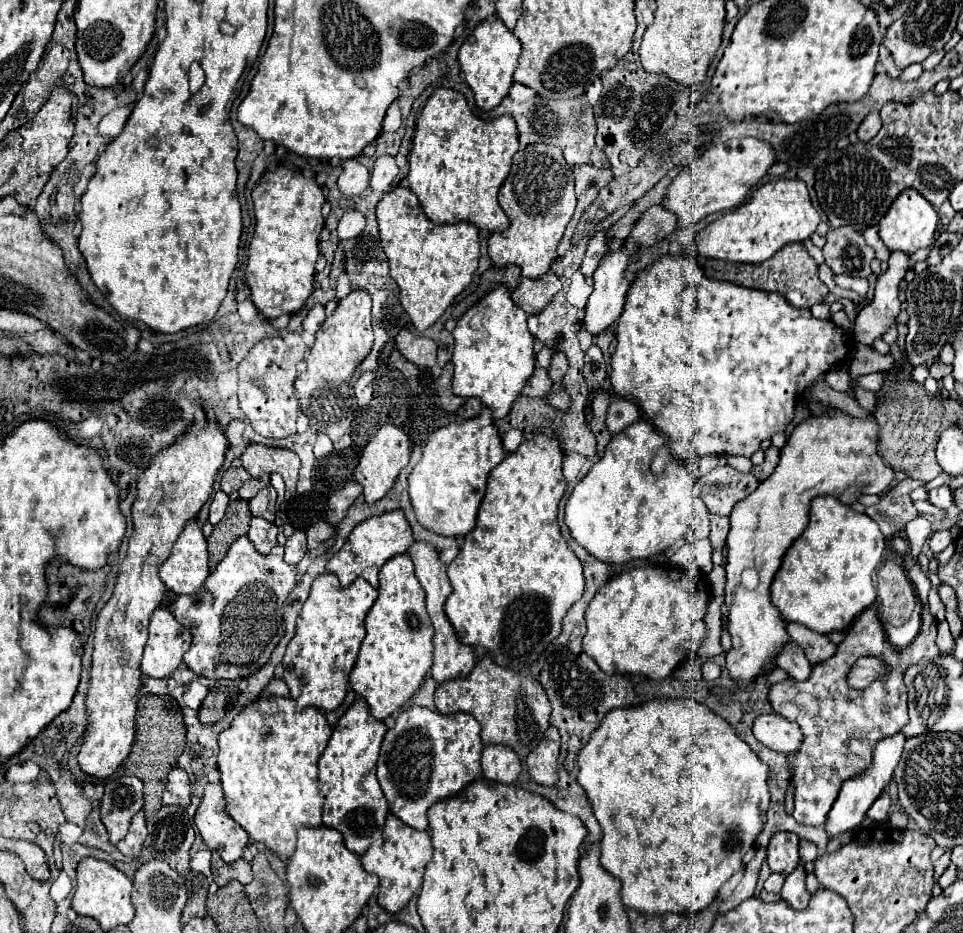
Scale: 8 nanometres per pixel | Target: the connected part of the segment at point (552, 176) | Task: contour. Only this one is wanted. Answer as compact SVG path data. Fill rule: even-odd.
M529 144L515 152L511 172L499 190L499 204L511 226L503 232L493 232L489 238L489 256L493 264L519 264L523 276L543 276L557 258L559 240L575 210L573 168L565 162L563 152L551 144Z

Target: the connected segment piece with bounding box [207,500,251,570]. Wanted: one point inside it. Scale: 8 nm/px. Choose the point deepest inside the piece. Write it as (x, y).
(235, 522)

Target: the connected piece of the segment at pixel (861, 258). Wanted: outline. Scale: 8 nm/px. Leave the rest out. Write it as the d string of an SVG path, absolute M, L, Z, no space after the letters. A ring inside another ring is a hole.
M841 226L827 232L827 244L823 246L825 264L835 274L863 276L871 274L869 262L875 258L875 250L865 242L863 234L855 228Z

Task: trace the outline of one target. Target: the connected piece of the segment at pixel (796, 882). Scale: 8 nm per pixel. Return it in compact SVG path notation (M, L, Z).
M797 866L787 878L781 888L781 898L793 908L793 910L805 910L809 906L811 894L805 888L805 868Z

